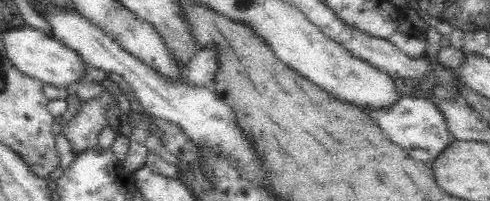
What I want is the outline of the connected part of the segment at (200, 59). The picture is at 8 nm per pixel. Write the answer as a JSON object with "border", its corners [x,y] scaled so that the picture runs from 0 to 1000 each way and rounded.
{"border":[[[414,229],[369,333],[369,383],[390,428],[427,428],[445,348],[445,254]]]}

